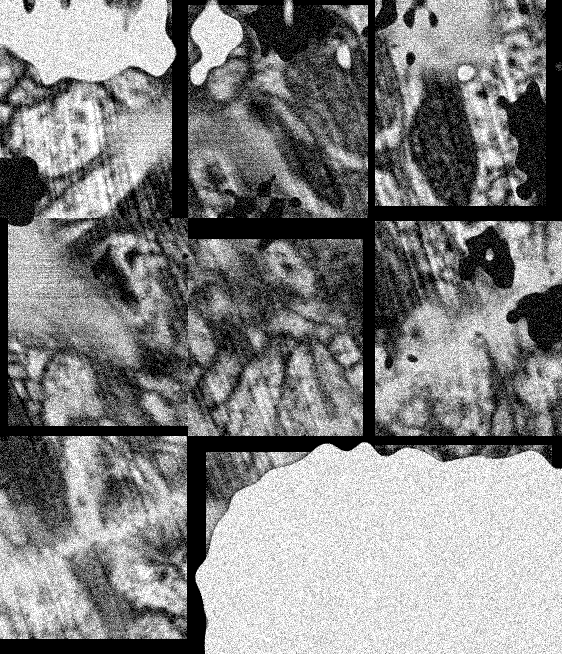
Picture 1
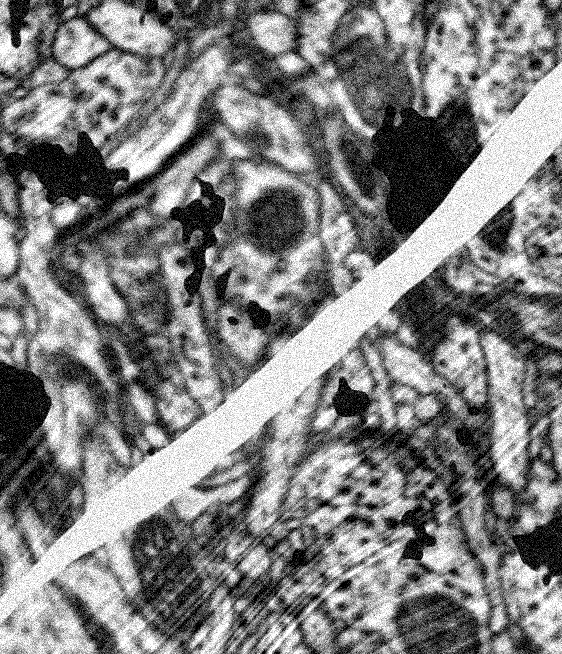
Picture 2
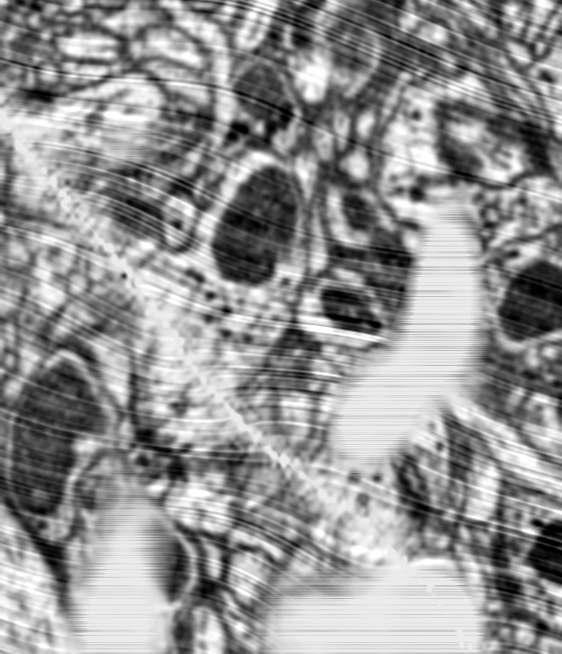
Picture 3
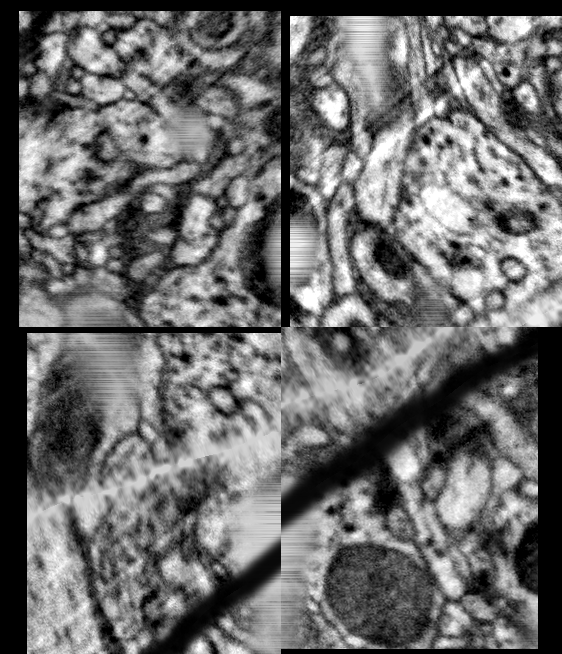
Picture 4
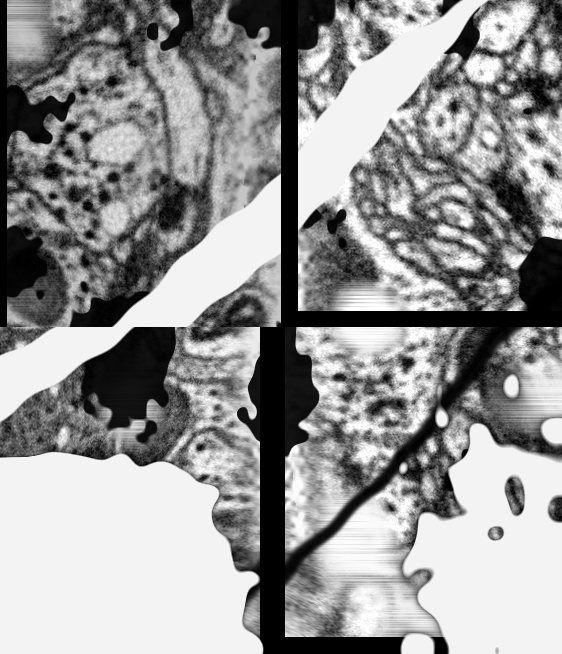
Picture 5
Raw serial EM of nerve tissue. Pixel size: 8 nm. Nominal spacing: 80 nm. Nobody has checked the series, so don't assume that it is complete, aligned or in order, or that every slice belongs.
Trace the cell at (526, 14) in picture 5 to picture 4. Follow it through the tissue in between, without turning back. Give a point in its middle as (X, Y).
(87, 50)

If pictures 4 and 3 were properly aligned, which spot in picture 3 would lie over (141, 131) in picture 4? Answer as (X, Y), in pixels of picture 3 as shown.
(129, 99)

